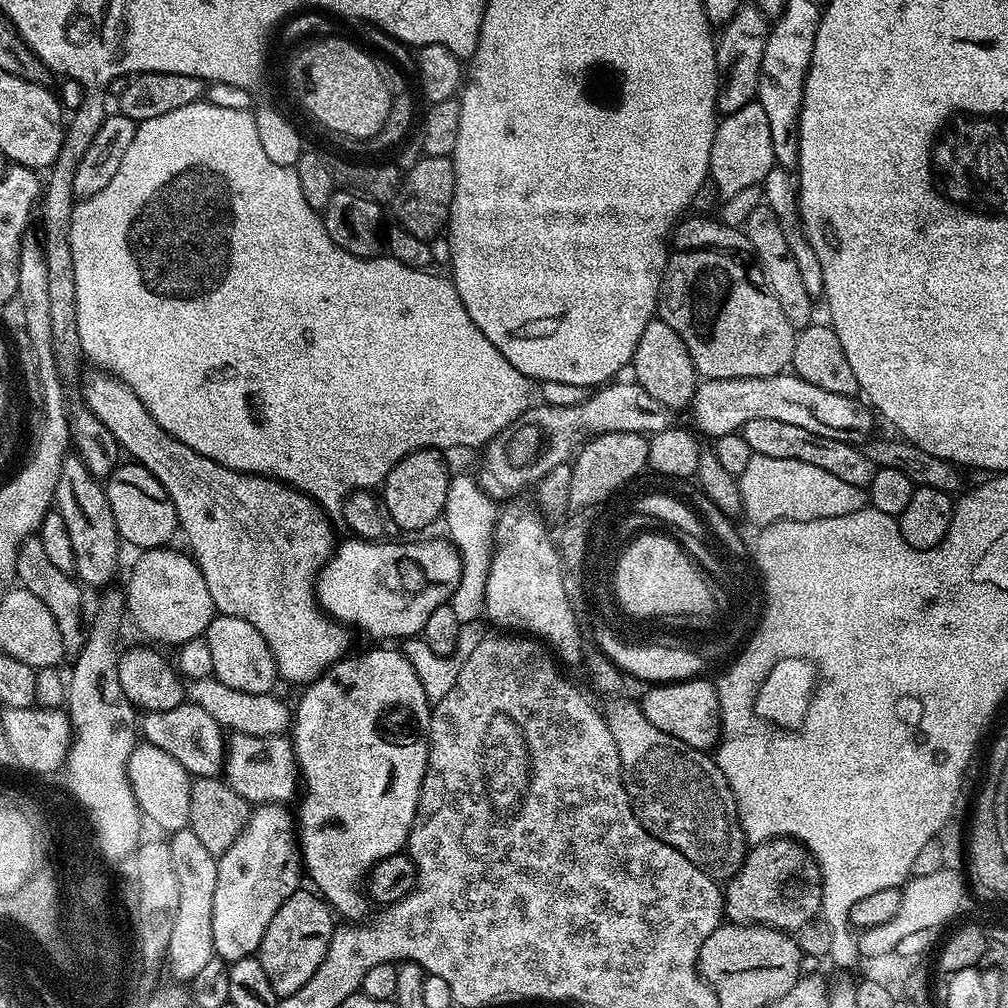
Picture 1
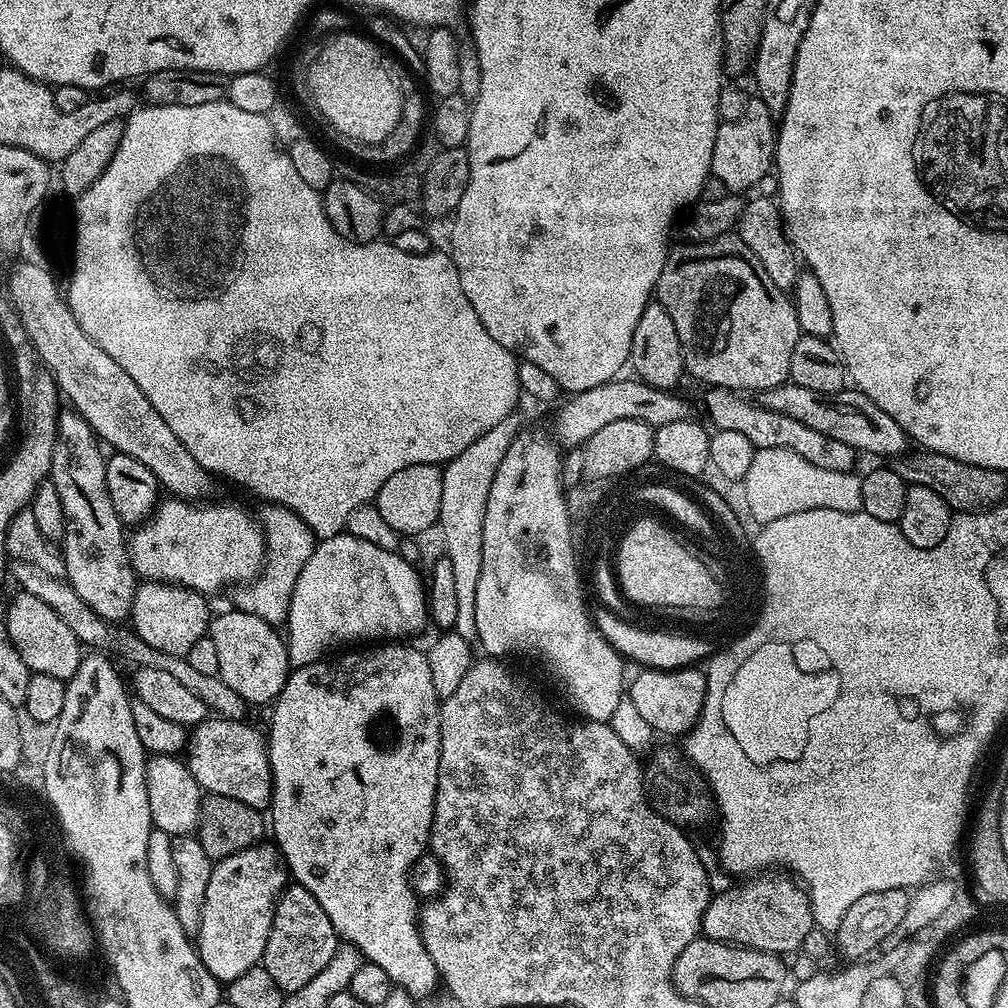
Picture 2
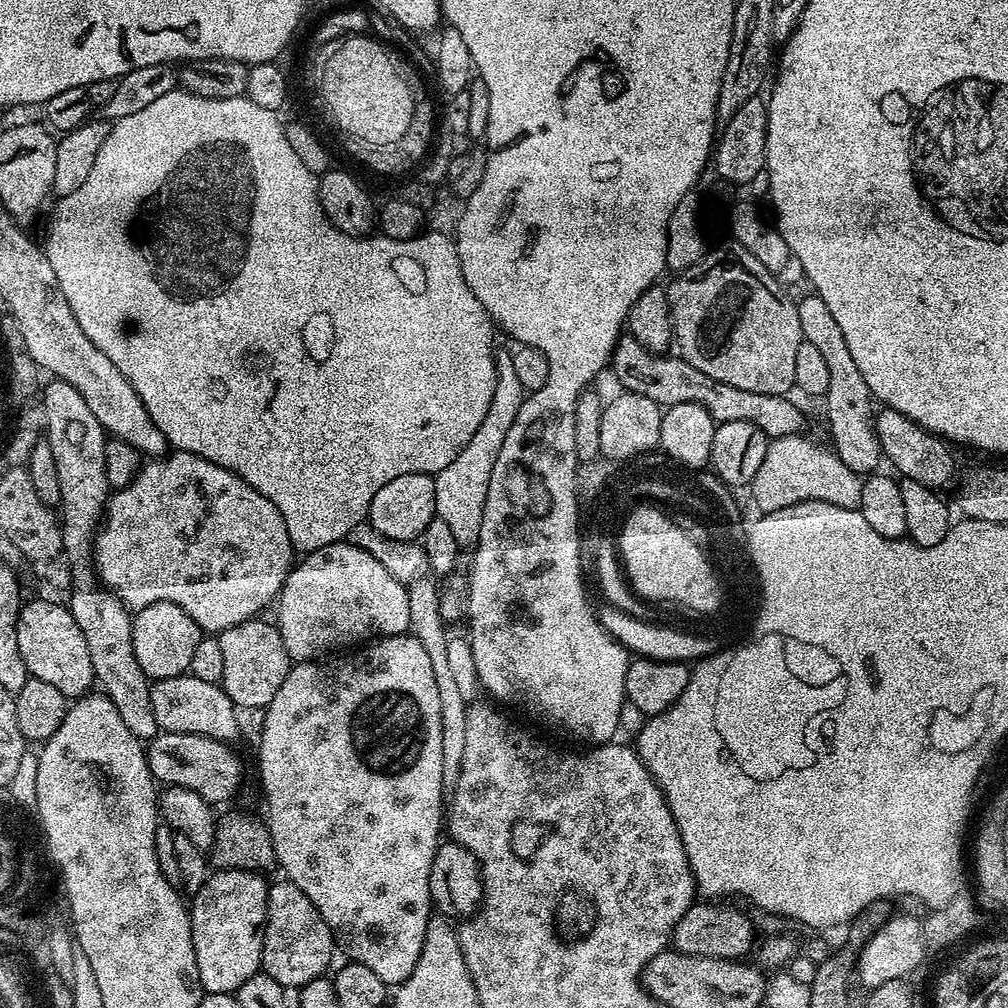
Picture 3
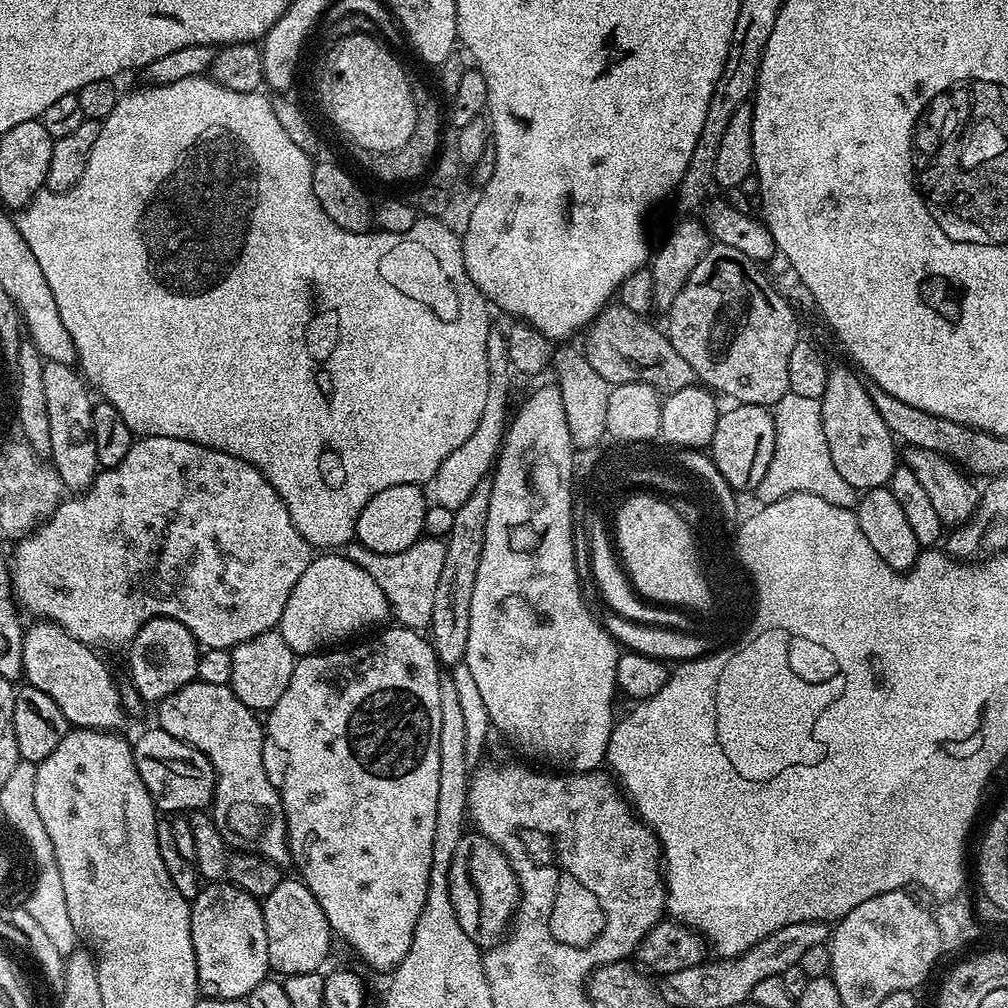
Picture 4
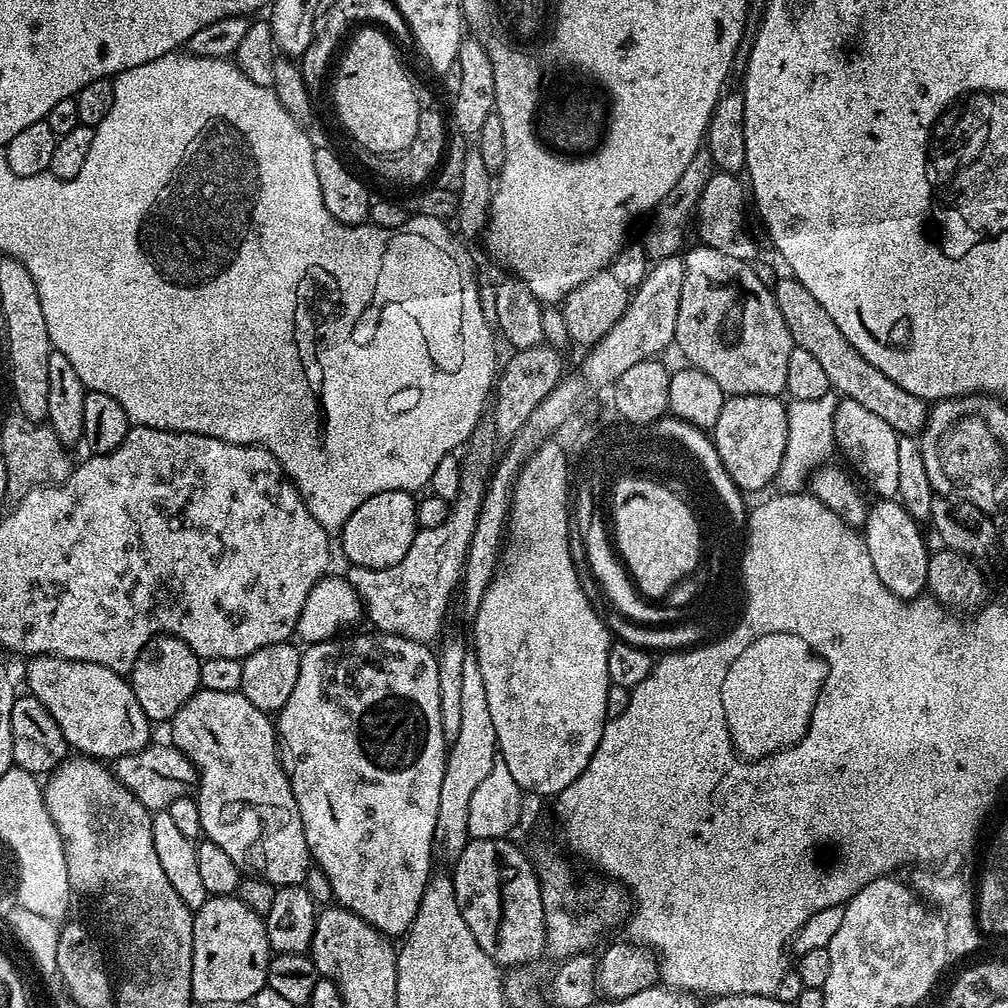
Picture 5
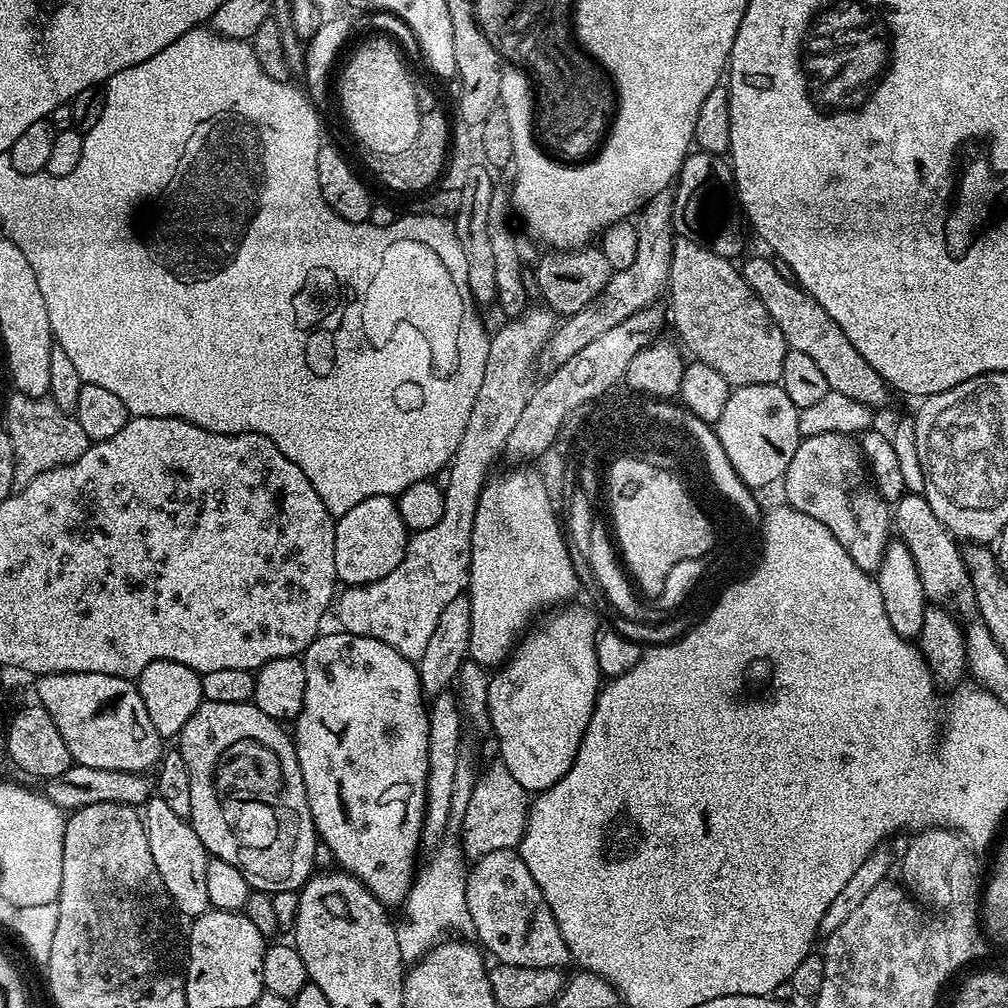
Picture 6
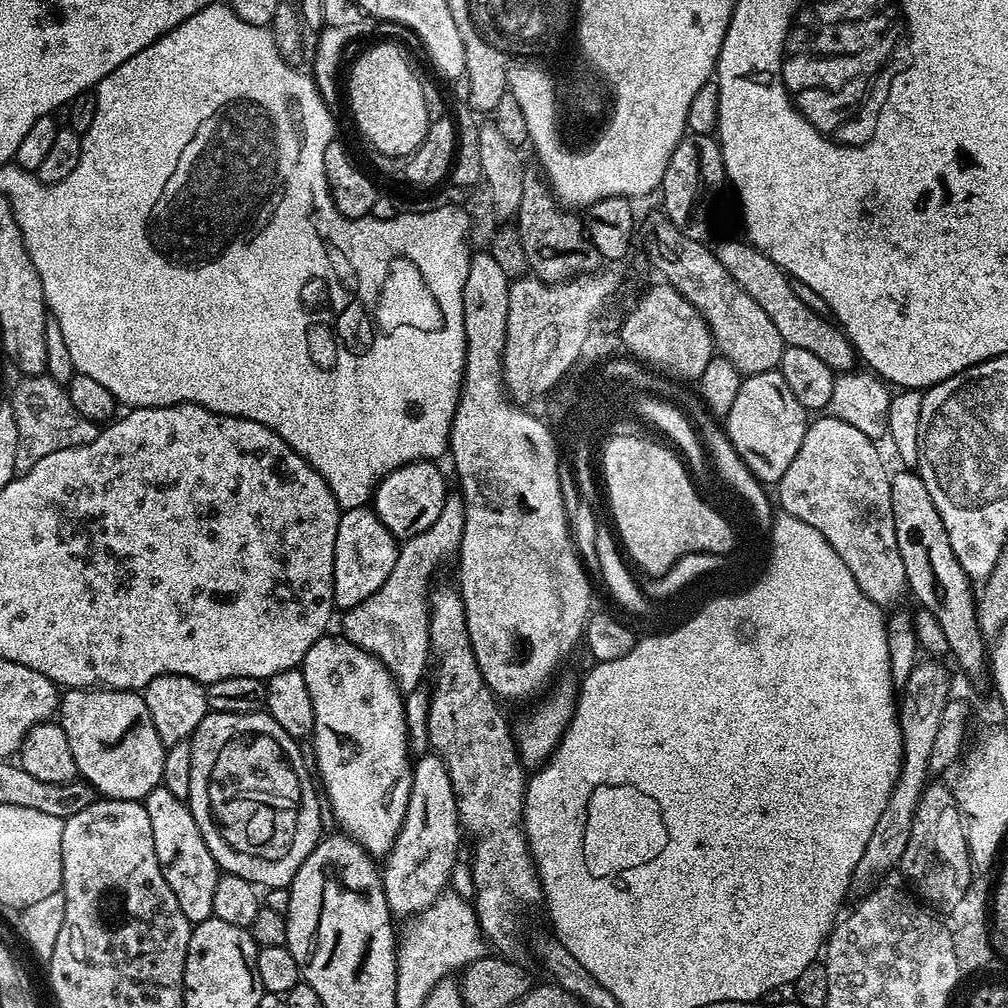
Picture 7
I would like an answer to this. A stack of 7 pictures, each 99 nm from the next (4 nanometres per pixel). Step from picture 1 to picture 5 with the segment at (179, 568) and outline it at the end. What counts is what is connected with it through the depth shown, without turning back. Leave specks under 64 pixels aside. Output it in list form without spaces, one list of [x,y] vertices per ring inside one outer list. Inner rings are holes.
[[[156,636],[146,642],[132,667],[130,683],[134,698],[138,698],[138,706],[142,706],[149,722],[171,721],[172,716],[182,710],[184,703],[200,688],[200,662],[194,650],[176,636]]]

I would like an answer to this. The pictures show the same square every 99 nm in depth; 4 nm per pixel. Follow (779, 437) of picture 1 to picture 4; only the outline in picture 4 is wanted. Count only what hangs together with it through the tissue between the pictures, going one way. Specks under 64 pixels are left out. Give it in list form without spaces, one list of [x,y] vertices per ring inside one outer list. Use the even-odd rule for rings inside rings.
[[[622,303],[605,304],[582,336],[582,351],[588,357],[590,366],[594,366],[594,370],[598,370],[598,374],[602,374],[610,386],[642,382],[654,386],[661,394],[667,394],[697,383],[690,362],[686,362],[686,358],[674,350],[661,329],[659,332],[654,325],[644,320],[647,319],[641,313],[626,310]]]

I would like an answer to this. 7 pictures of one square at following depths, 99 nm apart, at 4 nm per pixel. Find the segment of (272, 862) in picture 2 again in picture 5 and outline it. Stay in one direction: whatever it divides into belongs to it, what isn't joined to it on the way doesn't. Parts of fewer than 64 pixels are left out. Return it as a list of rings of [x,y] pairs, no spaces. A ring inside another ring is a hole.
[[[239,895],[209,896],[206,902],[202,902],[200,908],[195,909],[192,917],[192,999],[197,1005],[200,1004],[244,1004],[247,1005],[252,997],[258,994],[258,990],[266,987],[268,982],[268,962],[270,949],[268,947],[268,935],[264,925],[264,917],[254,914],[246,902],[240,900]]]

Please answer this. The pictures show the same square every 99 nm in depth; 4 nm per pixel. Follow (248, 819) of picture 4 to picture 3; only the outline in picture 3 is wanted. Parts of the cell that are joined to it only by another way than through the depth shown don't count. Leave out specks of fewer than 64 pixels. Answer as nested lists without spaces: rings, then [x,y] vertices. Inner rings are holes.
[[[185,674],[151,681],[148,693],[157,729],[178,734],[202,734],[225,742],[235,741],[240,732],[236,704],[224,693],[220,684],[202,682],[202,678]]]

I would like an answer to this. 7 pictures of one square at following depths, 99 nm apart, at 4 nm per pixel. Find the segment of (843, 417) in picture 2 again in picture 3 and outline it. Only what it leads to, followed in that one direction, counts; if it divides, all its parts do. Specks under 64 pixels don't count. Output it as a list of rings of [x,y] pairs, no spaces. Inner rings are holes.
[[[881,407],[875,413],[874,425],[881,453],[901,472],[899,475],[903,479],[922,482],[922,486],[937,490],[944,490],[952,479],[957,479],[956,460],[952,457],[953,449],[949,441],[941,440],[933,432],[927,432],[893,408]]]

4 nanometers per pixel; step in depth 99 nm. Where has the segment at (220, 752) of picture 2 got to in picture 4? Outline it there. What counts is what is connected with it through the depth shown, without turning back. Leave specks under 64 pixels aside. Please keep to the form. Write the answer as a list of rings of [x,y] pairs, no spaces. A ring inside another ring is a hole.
[[[158,726],[151,727],[134,740],[132,753],[134,766],[138,766],[138,774],[154,802],[157,813],[191,814],[207,809],[211,805],[212,795],[216,792],[216,771],[210,758],[206,758],[202,750],[166,734],[166,730]]]

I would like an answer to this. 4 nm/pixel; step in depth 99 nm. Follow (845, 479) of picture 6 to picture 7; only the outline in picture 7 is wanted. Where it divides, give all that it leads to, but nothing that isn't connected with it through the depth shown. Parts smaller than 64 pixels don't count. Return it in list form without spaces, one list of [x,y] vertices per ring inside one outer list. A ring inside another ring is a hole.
[[[827,414],[815,417],[803,436],[798,454],[778,481],[776,490],[780,510],[818,530],[854,575],[858,588],[875,604],[887,608],[902,594],[905,595],[907,580],[894,530],[891,475],[871,440],[869,433],[841,419]]]

